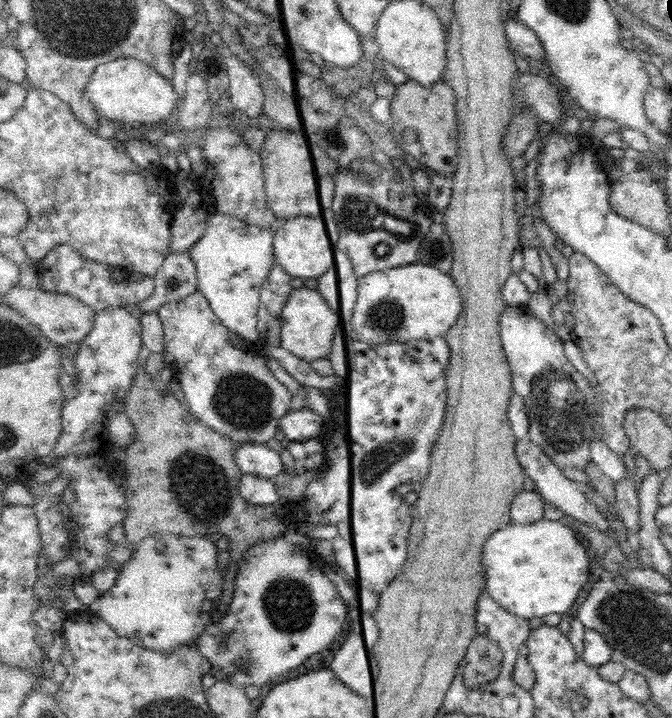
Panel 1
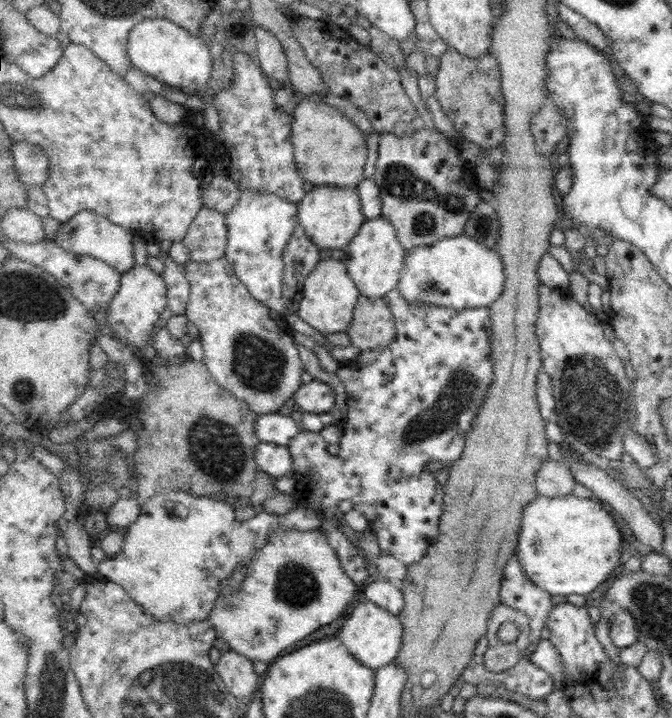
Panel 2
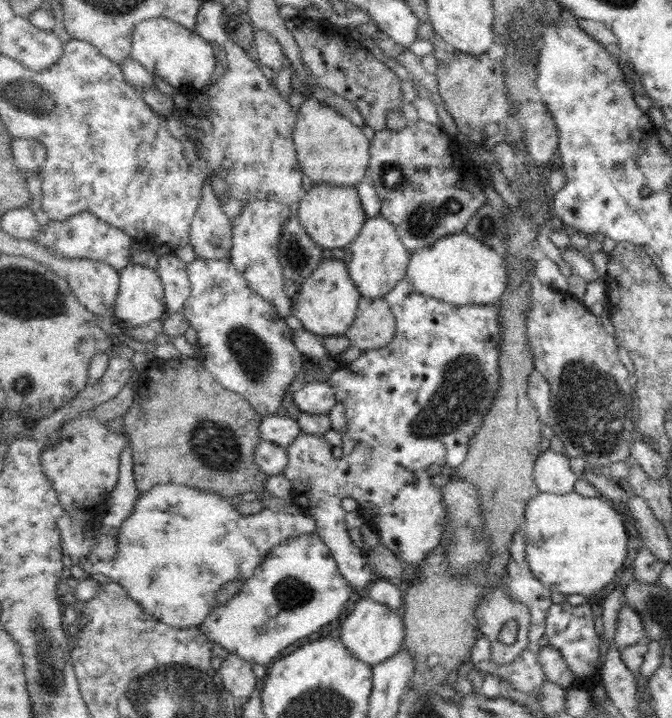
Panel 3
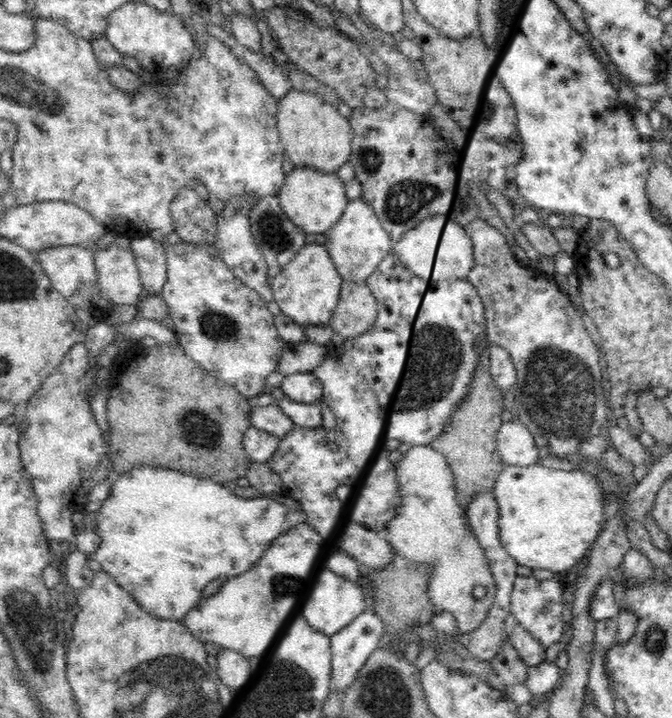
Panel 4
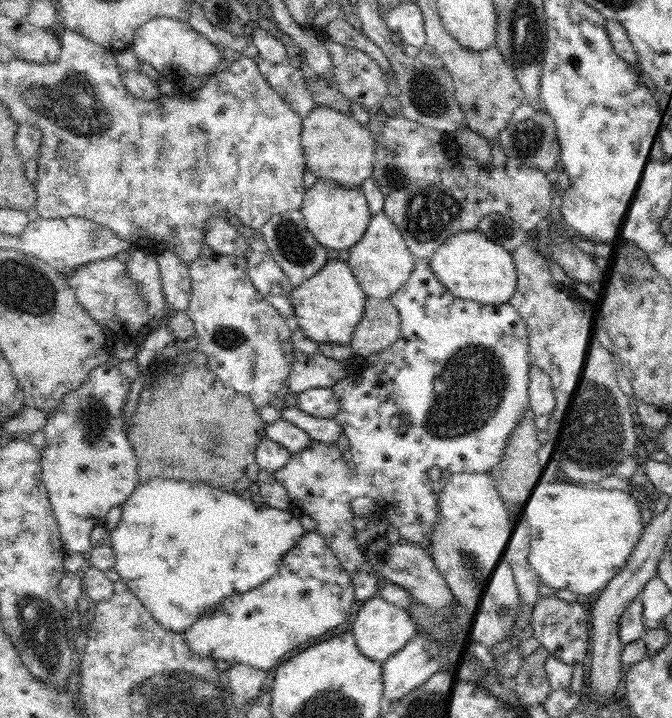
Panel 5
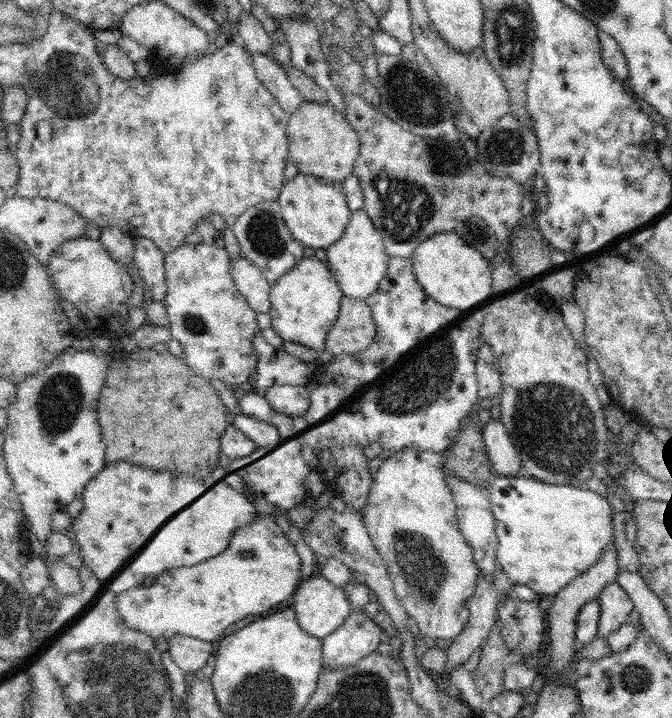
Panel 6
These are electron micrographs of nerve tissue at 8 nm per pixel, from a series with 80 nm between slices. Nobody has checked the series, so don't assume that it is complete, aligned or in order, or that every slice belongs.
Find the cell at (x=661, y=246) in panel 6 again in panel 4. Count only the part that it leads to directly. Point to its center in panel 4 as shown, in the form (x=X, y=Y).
(x=670, y=190)

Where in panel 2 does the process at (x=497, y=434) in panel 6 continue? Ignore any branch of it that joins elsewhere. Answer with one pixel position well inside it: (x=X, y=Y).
(x=557, y=480)

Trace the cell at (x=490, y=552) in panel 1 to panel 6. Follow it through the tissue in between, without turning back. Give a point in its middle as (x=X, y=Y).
(x=550, y=533)

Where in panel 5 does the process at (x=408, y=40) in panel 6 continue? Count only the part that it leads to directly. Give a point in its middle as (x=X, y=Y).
(x=406, y=20)

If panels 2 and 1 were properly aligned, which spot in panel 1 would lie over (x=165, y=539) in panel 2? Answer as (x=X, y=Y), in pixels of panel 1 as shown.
(x=152, y=575)

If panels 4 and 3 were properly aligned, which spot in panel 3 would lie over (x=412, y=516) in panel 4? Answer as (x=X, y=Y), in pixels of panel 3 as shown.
(x=451, y=542)

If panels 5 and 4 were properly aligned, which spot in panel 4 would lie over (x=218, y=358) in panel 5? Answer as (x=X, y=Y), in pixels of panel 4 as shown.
(x=195, y=343)

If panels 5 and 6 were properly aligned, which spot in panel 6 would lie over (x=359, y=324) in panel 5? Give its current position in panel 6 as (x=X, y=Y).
(x=333, y=324)

